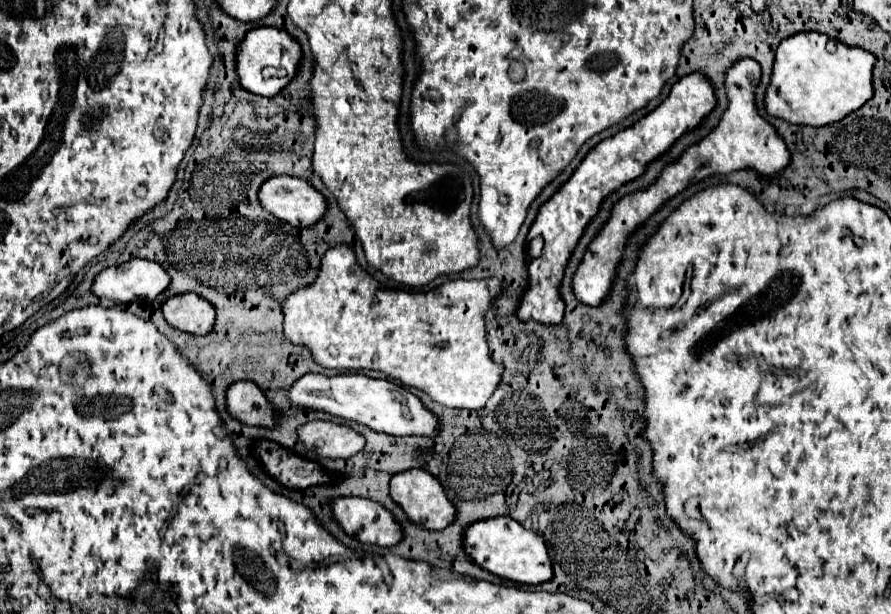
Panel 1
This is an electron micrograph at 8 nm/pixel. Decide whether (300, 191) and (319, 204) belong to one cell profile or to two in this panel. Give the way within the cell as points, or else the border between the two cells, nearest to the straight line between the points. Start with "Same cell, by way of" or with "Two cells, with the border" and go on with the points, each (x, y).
Same cell, by way of (313, 197)

